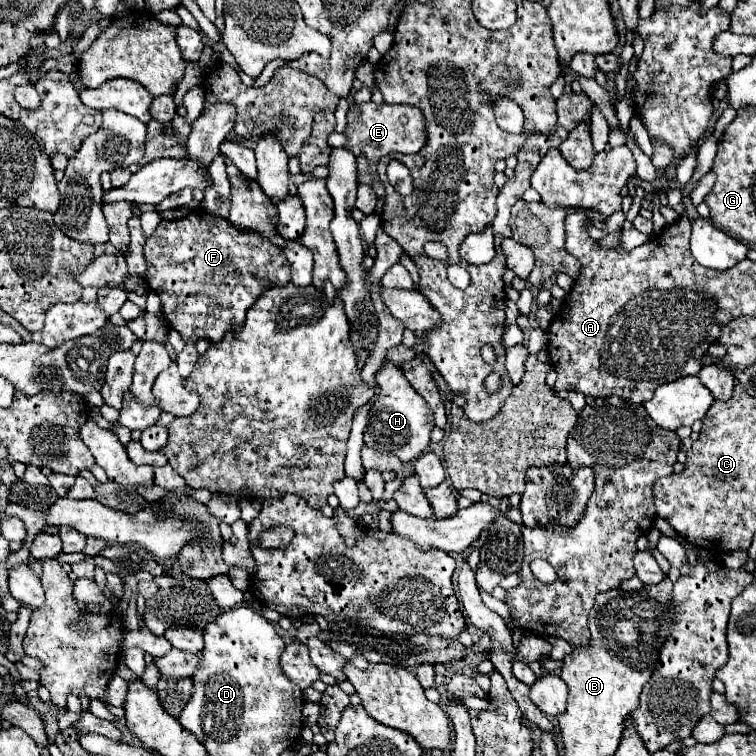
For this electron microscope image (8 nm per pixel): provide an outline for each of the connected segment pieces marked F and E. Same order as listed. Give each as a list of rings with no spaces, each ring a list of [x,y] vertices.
[[[191,211],[173,221],[161,219],[143,253],[147,263],[145,281],[161,297],[167,323],[185,343],[197,343],[199,339],[221,341],[225,333],[243,325],[247,309],[263,291],[273,285],[283,287],[291,277],[291,267],[281,247],[267,243],[255,231],[239,231],[227,219],[205,211]]]
[[[353,103],[347,111],[347,129],[345,129],[345,149],[349,149],[357,159],[357,183],[371,185],[377,197],[385,197],[383,187],[379,187],[377,163],[381,157],[397,151],[397,153],[419,153],[427,141],[425,121],[417,107],[411,105],[375,105],[369,103]]]

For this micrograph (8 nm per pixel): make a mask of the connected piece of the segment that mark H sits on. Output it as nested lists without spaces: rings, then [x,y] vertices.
[[[391,361],[383,363],[383,371],[379,371],[375,379],[377,379],[379,393],[367,421],[365,445],[367,447],[371,445],[379,453],[393,453],[403,463],[409,463],[417,459],[429,445],[429,435],[431,435],[431,429],[435,427],[433,413],[427,407],[427,401],[407,383],[407,379],[403,377],[403,371],[395,363]]]

